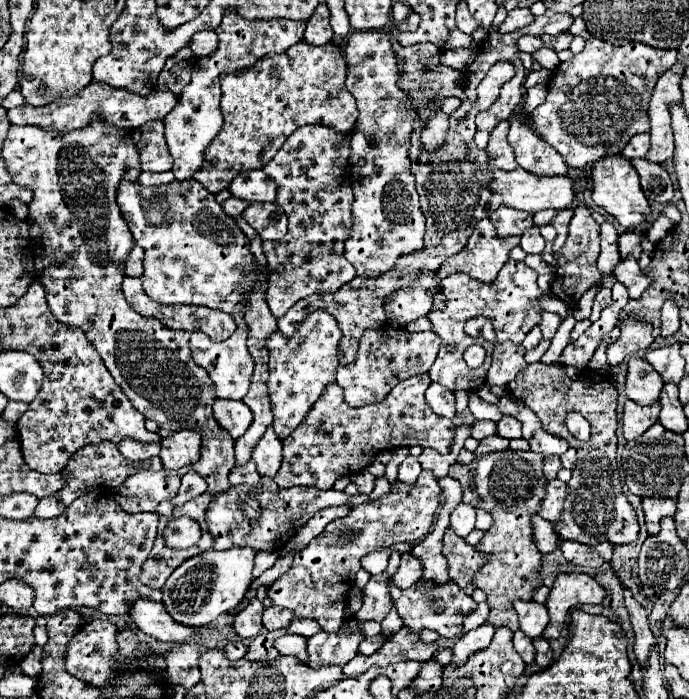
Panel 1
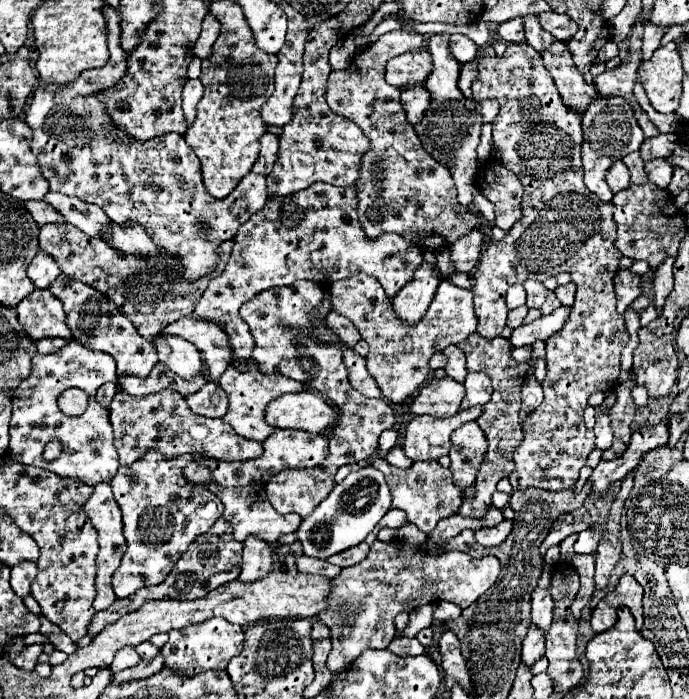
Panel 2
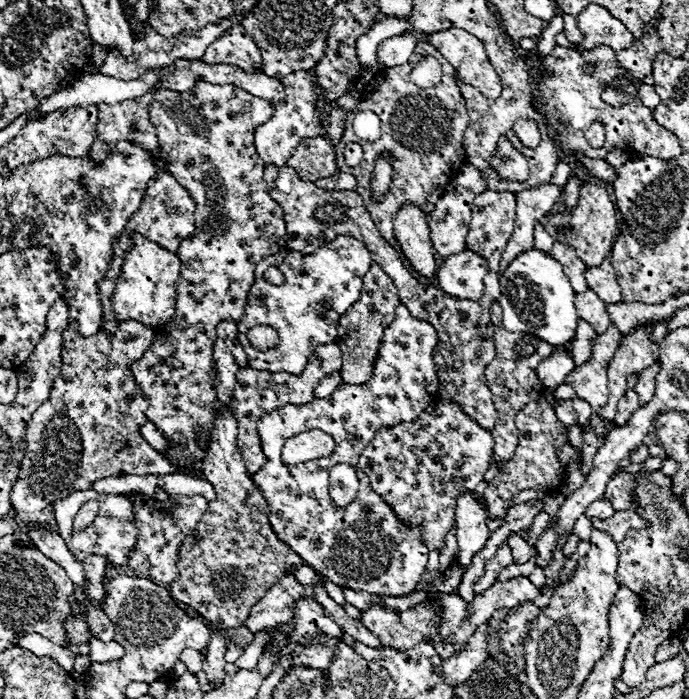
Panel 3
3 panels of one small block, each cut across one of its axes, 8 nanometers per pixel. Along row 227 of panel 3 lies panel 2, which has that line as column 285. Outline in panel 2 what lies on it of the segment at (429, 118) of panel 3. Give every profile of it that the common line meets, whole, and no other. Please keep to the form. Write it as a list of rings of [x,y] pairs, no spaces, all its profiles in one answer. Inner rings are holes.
[[[252,358],[246,360],[246,370],[244,372],[230,364],[228,370],[220,378],[220,386],[228,394],[228,402],[230,402],[228,412],[224,414],[222,420],[226,420],[226,424],[230,424],[240,436],[244,436],[248,440],[256,440],[256,442],[264,442],[276,430],[270,424],[266,424],[266,418],[264,418],[266,406],[272,400],[280,398],[284,392],[302,392],[302,390],[306,390],[304,384],[300,384],[292,378],[286,378],[282,374],[264,374],[264,372],[260,372]]]

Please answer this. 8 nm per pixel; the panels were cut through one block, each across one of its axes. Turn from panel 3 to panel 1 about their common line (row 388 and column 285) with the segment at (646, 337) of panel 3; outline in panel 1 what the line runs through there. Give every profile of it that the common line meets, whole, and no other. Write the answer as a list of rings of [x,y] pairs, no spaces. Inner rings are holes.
[[[268,606],[264,608],[264,614],[262,614],[262,624],[266,630],[278,630],[278,628],[286,628],[288,622],[292,622],[294,614],[290,610],[284,610],[280,606]]]

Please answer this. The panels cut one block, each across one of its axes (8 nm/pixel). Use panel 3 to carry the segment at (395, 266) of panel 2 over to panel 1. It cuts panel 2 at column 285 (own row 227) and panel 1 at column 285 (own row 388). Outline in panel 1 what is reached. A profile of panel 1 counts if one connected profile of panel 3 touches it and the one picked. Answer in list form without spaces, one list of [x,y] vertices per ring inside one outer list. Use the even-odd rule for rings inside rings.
[[[300,126],[280,152],[262,168],[276,184],[278,196],[276,204],[282,206],[288,216],[288,232],[278,242],[264,242],[264,254],[268,258],[270,276],[268,276],[268,292],[266,300],[276,318],[282,318],[292,304],[310,296],[310,294],[332,294],[348,284],[356,276],[356,271],[344,258],[344,240],[350,236],[352,222],[352,182],[348,172],[348,156],[350,156],[350,132],[336,132],[328,126]]]

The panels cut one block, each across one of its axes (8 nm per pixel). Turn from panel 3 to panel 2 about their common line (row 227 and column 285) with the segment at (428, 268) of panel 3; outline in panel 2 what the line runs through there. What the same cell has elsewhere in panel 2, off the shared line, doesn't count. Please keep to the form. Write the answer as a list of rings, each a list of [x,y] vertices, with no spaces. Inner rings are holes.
[[[312,392],[284,394],[268,404],[266,422],[274,428],[294,428],[304,432],[324,432],[338,420],[338,412]]]

